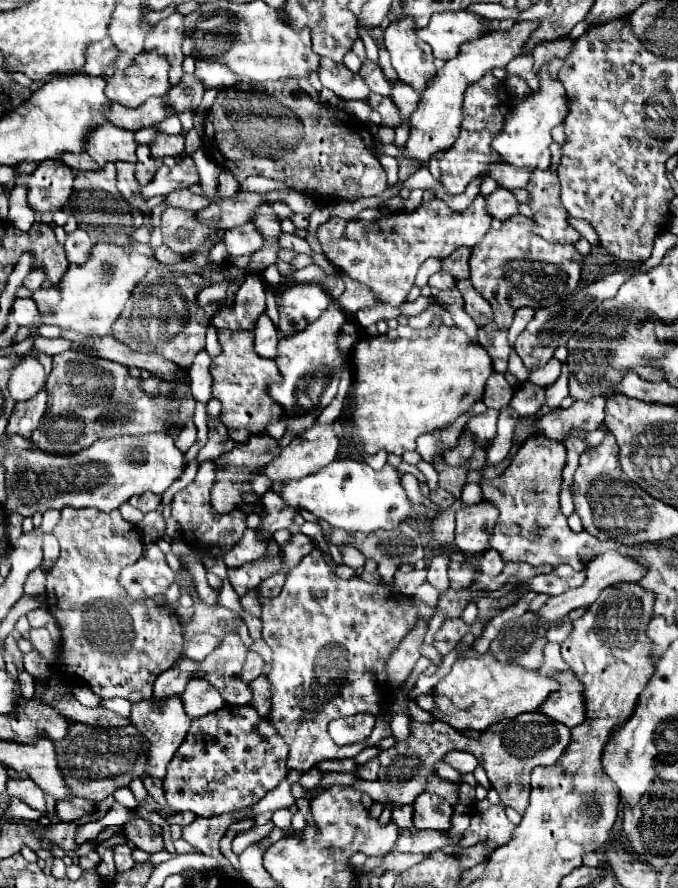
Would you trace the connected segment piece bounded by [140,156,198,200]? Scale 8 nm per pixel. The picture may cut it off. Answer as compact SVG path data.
M184 156L180 164L174 168L162 166L150 184L140 188L140 194L144 200L150 200L154 196L168 196L174 190L188 188L192 184L198 184L198 172L194 166L194 160L190 156Z

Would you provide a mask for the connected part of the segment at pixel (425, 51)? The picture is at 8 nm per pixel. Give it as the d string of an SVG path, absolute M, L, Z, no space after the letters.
M402 18L402 22L394 22L384 30L384 44L392 56L392 66L398 72L400 82L422 92L426 82L434 78L436 68L430 46L426 46L414 30L414 22Z

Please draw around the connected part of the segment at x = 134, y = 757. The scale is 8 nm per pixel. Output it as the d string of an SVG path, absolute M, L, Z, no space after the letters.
M74 722L66 738L54 742L58 766L72 796L86 798L90 802L102 802L114 790L124 788L130 780L144 776L146 770L146 738L134 730L132 724L124 728L94 728Z

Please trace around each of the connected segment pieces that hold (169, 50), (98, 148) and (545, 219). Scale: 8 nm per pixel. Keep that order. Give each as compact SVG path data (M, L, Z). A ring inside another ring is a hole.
M174 12L168 18L154 24L148 38L146 38L146 46L144 46L146 52L156 48L158 54L170 62L170 72L168 72L170 86L180 84L180 78L184 74L182 72L182 60L184 60L182 42L186 38L186 32L182 26L182 18L184 18L182 14Z
M108 122L88 132L84 150L92 156L92 160L98 166L104 166L106 162L116 162L116 160L136 162L134 134L130 134L130 130L110 126Z
M534 170L526 190L530 194L528 206L532 208L534 234L560 244L574 244L580 240L580 234L568 224L568 214L560 202L558 174L554 170Z

